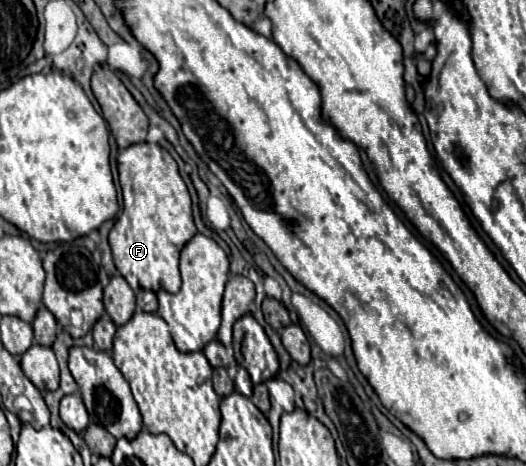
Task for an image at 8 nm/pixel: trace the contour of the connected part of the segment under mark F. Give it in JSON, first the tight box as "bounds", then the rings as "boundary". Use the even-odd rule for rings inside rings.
{"bounds":[108,141,196,293],"boundary":[[[144,141],[120,151],[118,173],[124,209],[108,235],[116,269],[134,291],[144,287],[176,293],[180,289],[178,257],[182,247],[196,233],[190,193],[178,173],[178,165],[158,143]]]}

